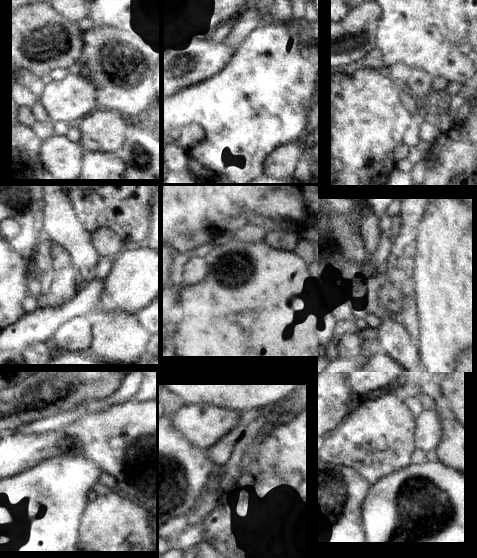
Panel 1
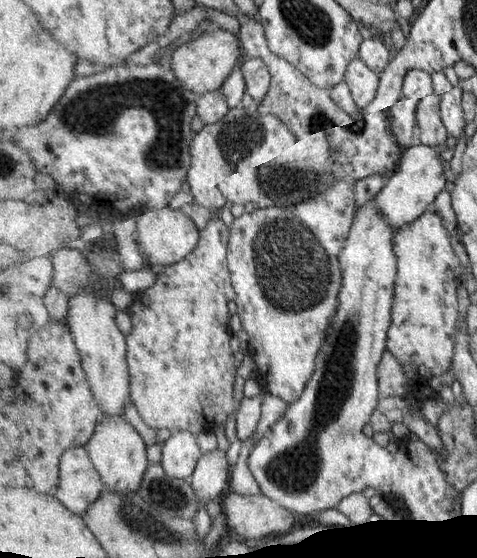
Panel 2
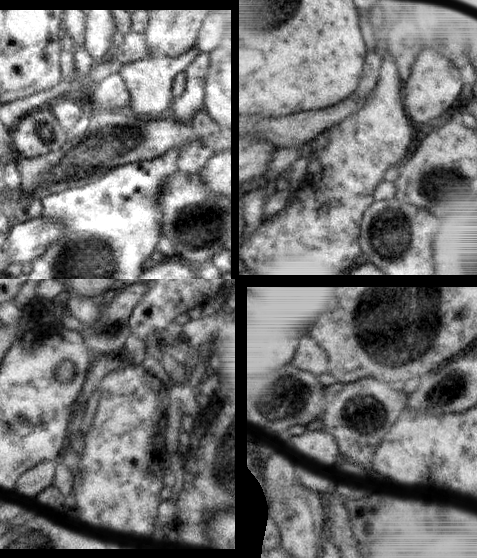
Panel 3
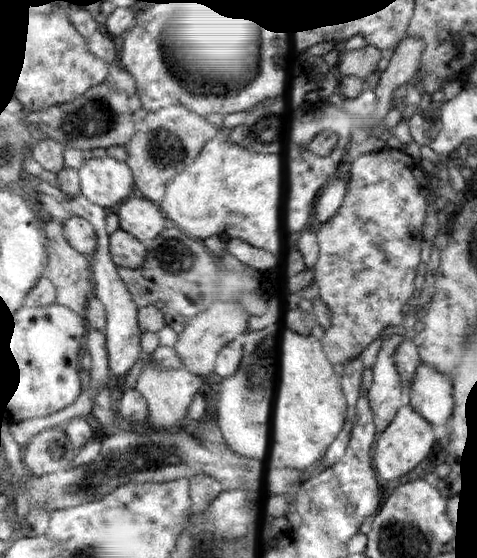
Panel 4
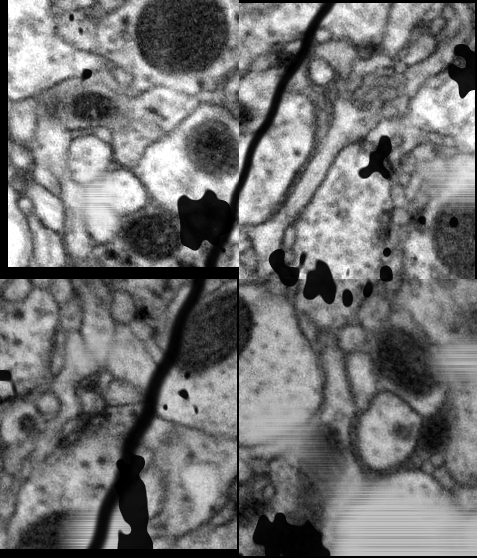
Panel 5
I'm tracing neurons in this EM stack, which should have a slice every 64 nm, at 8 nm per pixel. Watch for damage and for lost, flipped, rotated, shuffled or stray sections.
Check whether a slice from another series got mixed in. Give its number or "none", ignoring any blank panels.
2

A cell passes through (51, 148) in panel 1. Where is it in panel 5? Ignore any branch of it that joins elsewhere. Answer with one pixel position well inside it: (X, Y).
(50, 209)

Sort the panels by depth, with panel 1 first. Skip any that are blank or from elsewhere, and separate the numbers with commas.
1, 3, 4, 5

